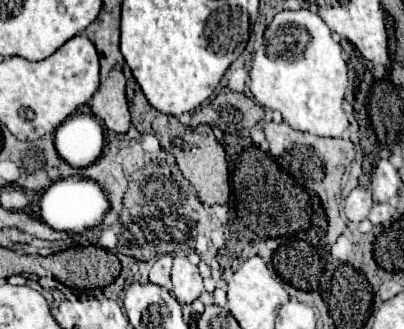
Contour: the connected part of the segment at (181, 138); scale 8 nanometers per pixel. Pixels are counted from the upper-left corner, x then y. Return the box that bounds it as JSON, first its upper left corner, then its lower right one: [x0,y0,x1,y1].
[125,65,229,205]

